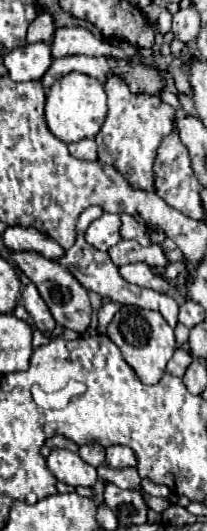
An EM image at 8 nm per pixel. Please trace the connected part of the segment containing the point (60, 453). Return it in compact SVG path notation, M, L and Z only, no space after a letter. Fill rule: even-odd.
M53 449L47 457L47 467L59 481L71 487L93 487L97 481L97 469L69 449Z

